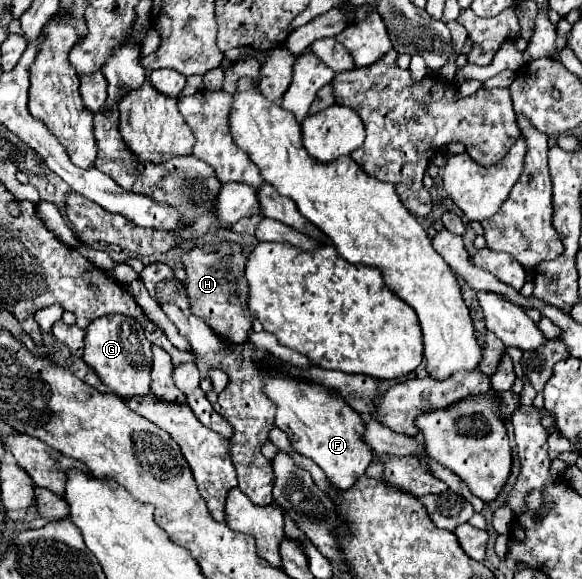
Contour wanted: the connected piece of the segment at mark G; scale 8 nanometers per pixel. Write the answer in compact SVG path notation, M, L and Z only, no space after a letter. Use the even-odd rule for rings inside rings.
M109 314L93 320L85 328L85 350L83 360L99 374L105 386L121 398L135 394L149 394L151 384L151 342L145 338L141 324L129 316Z

